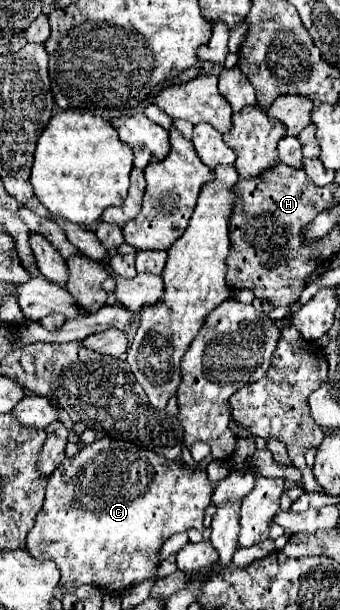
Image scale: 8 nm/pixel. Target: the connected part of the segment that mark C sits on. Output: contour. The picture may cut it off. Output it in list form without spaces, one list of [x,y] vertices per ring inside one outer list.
[[[104,436],[94,444],[80,448],[76,456],[64,458],[50,476],[44,508],[36,516],[34,528],[28,532],[26,548],[36,560],[56,562],[62,574],[60,582],[70,594],[82,584],[120,594],[130,588],[130,584],[134,586],[156,576],[160,566],[158,552],[172,534],[190,528],[204,532],[204,510],[212,504],[212,494],[214,482],[208,480],[204,468],[190,468],[136,444]]]

